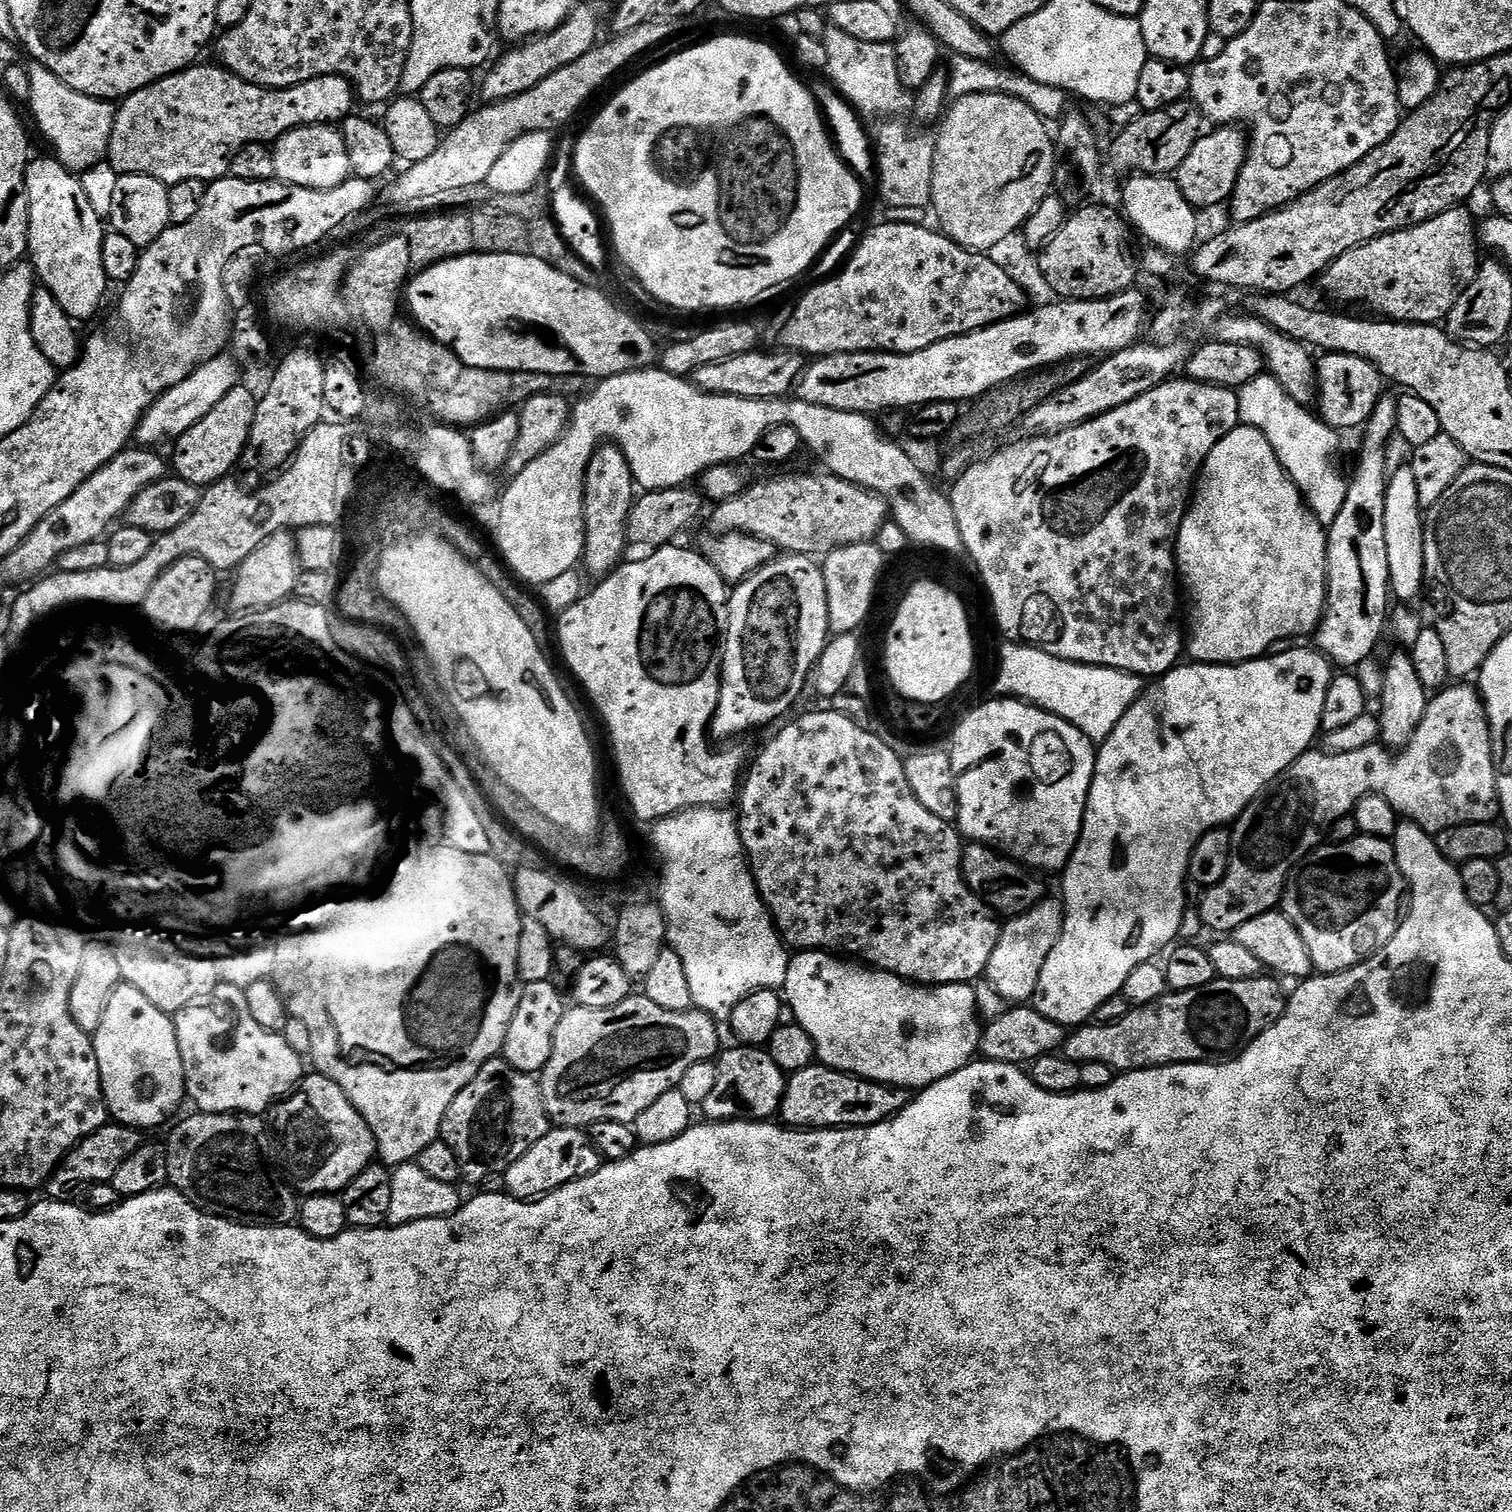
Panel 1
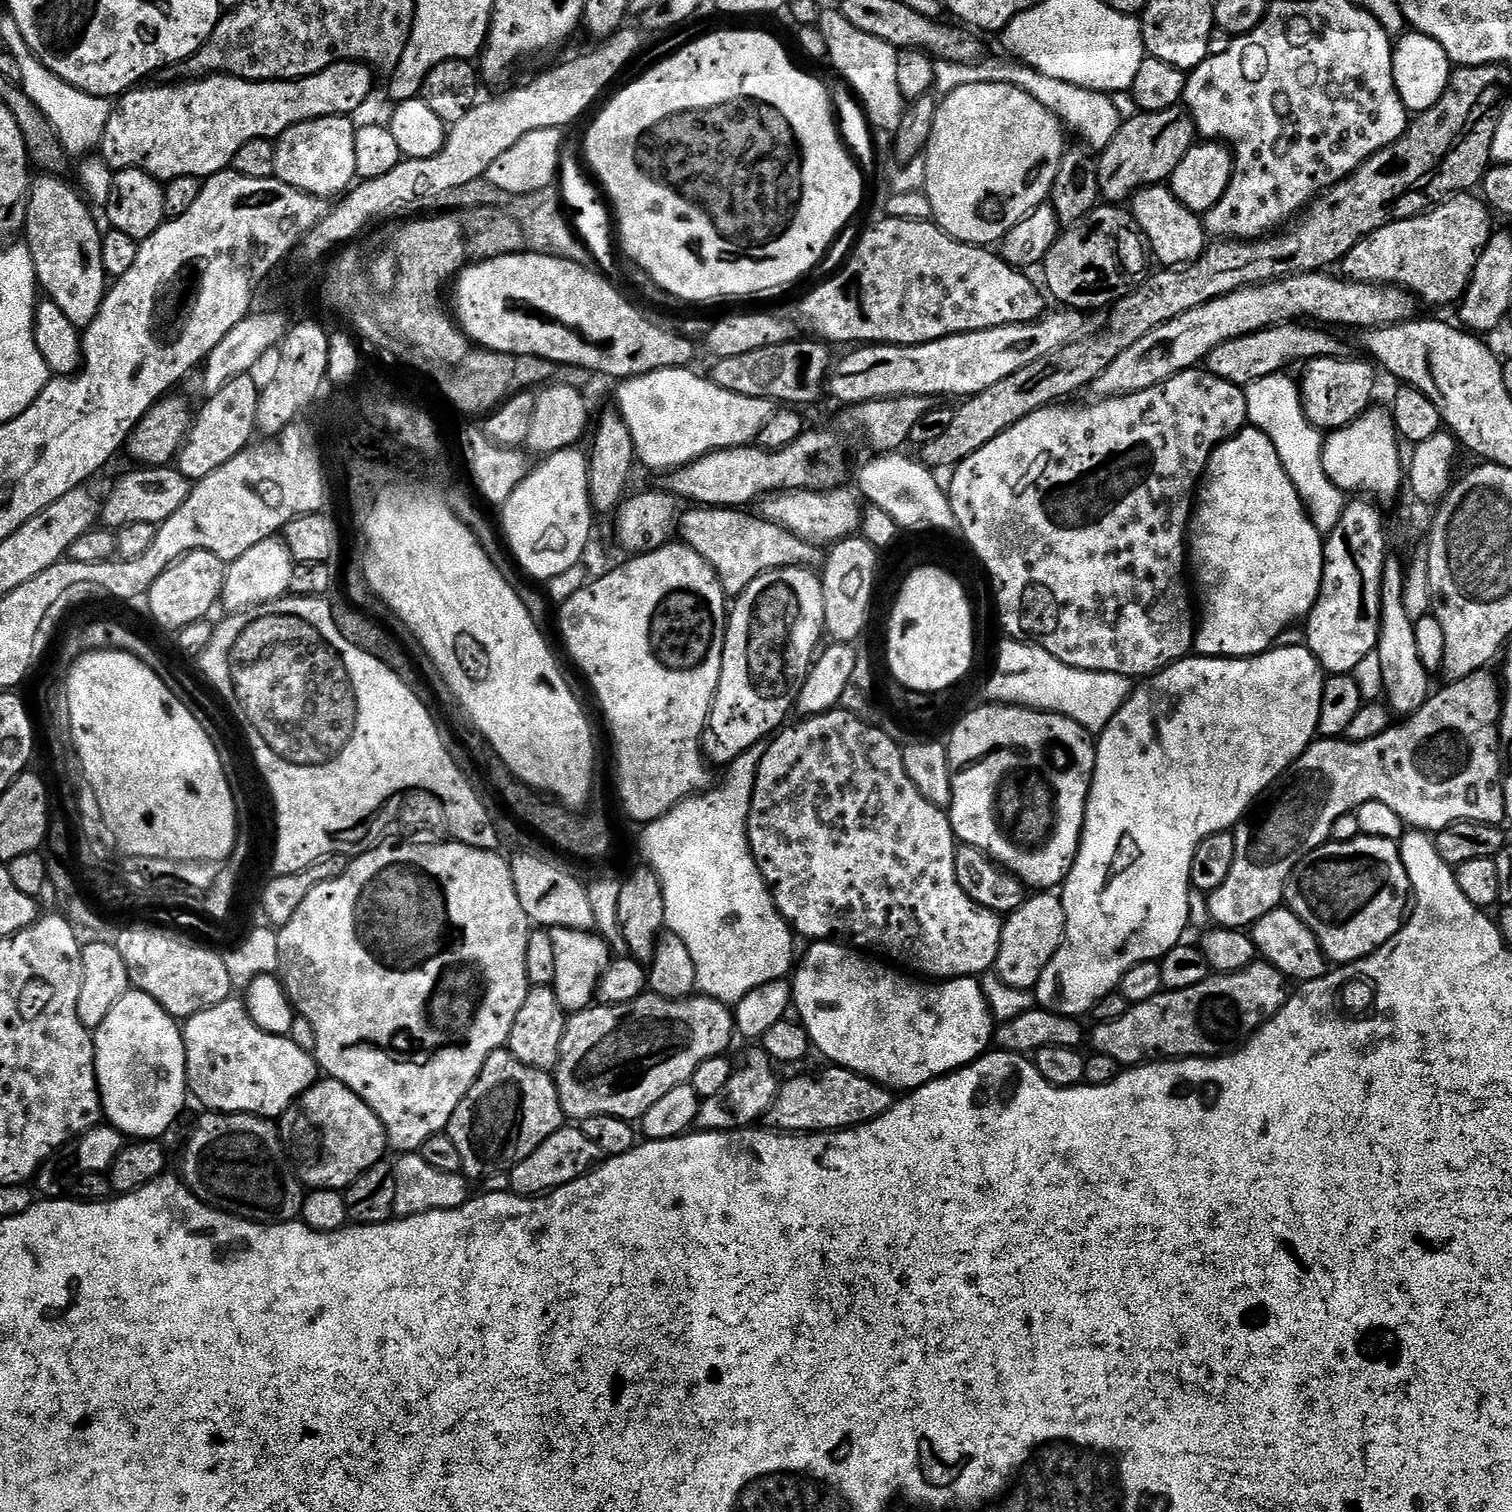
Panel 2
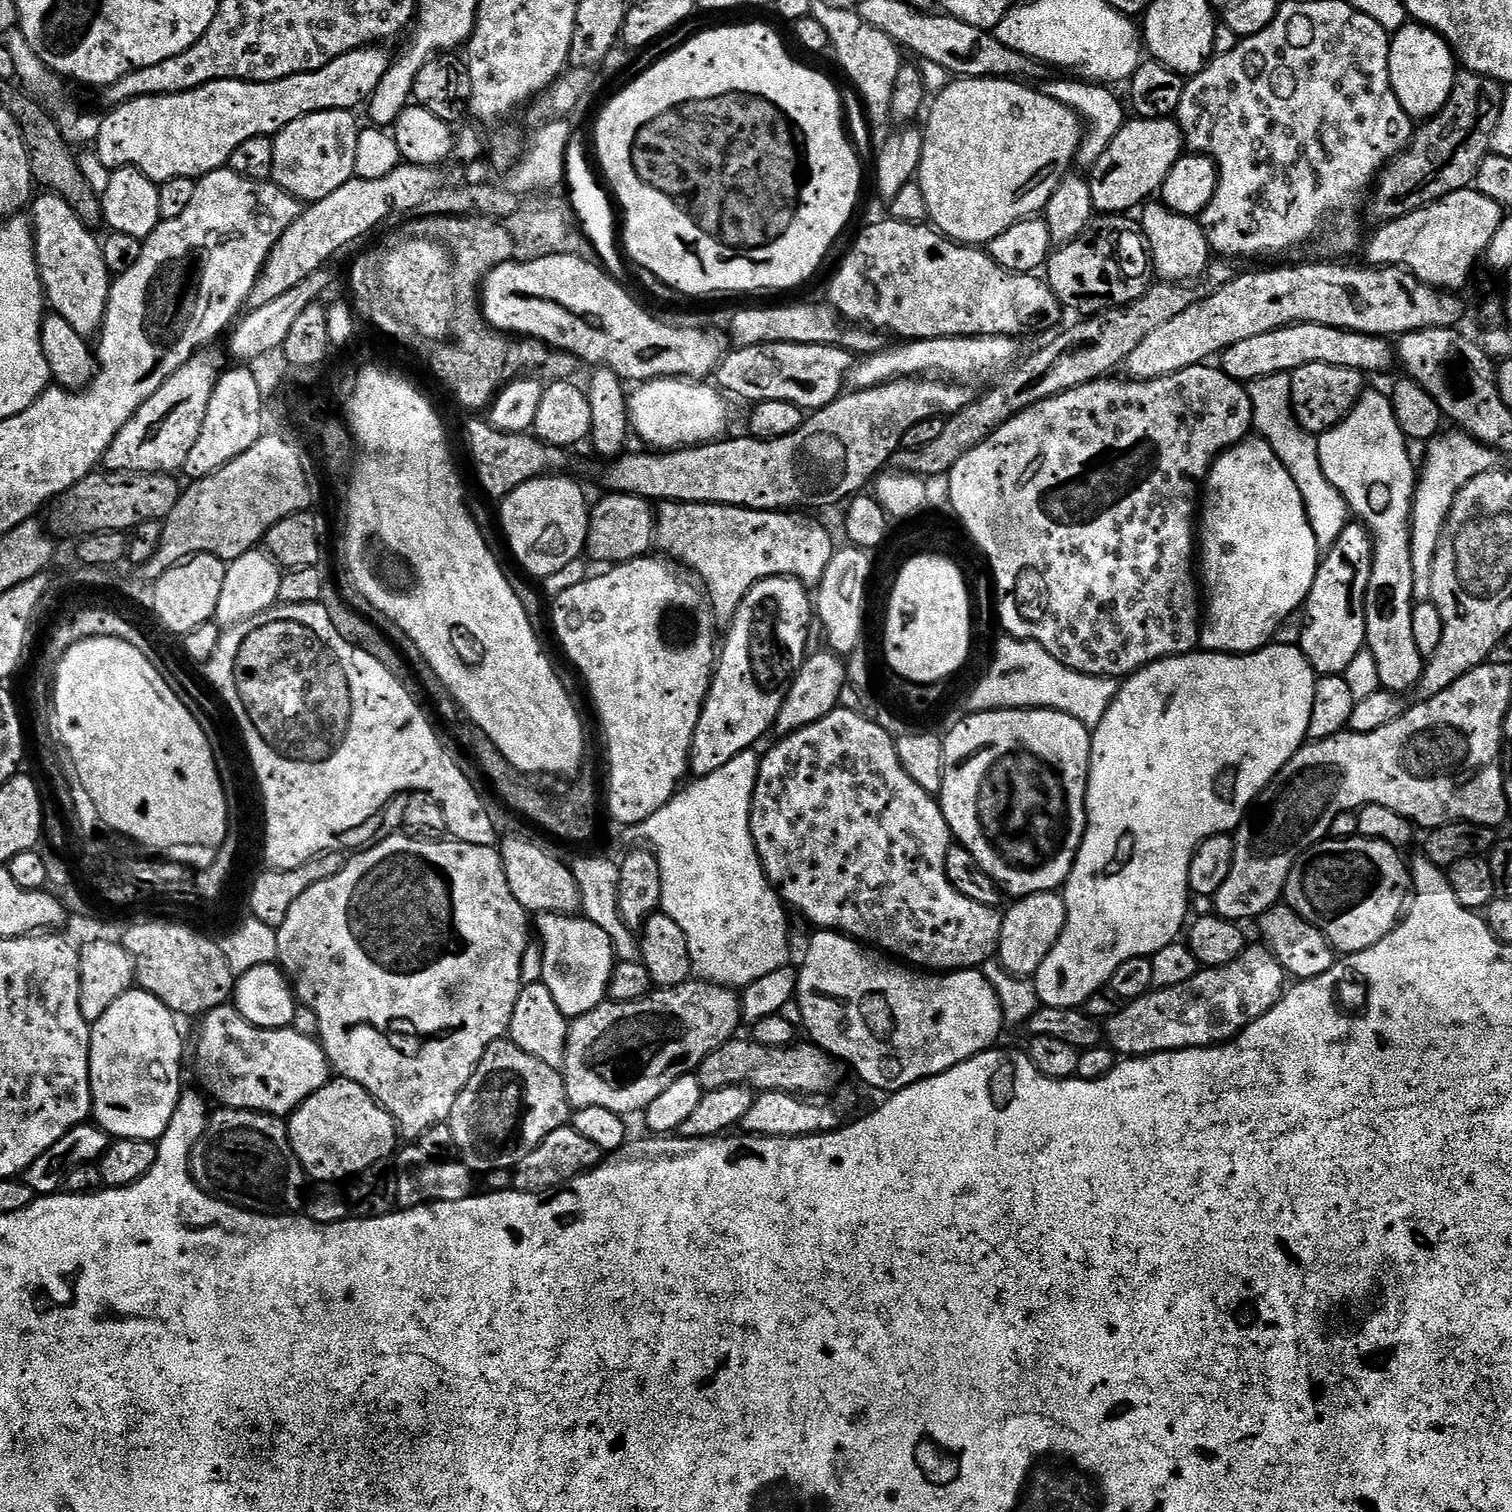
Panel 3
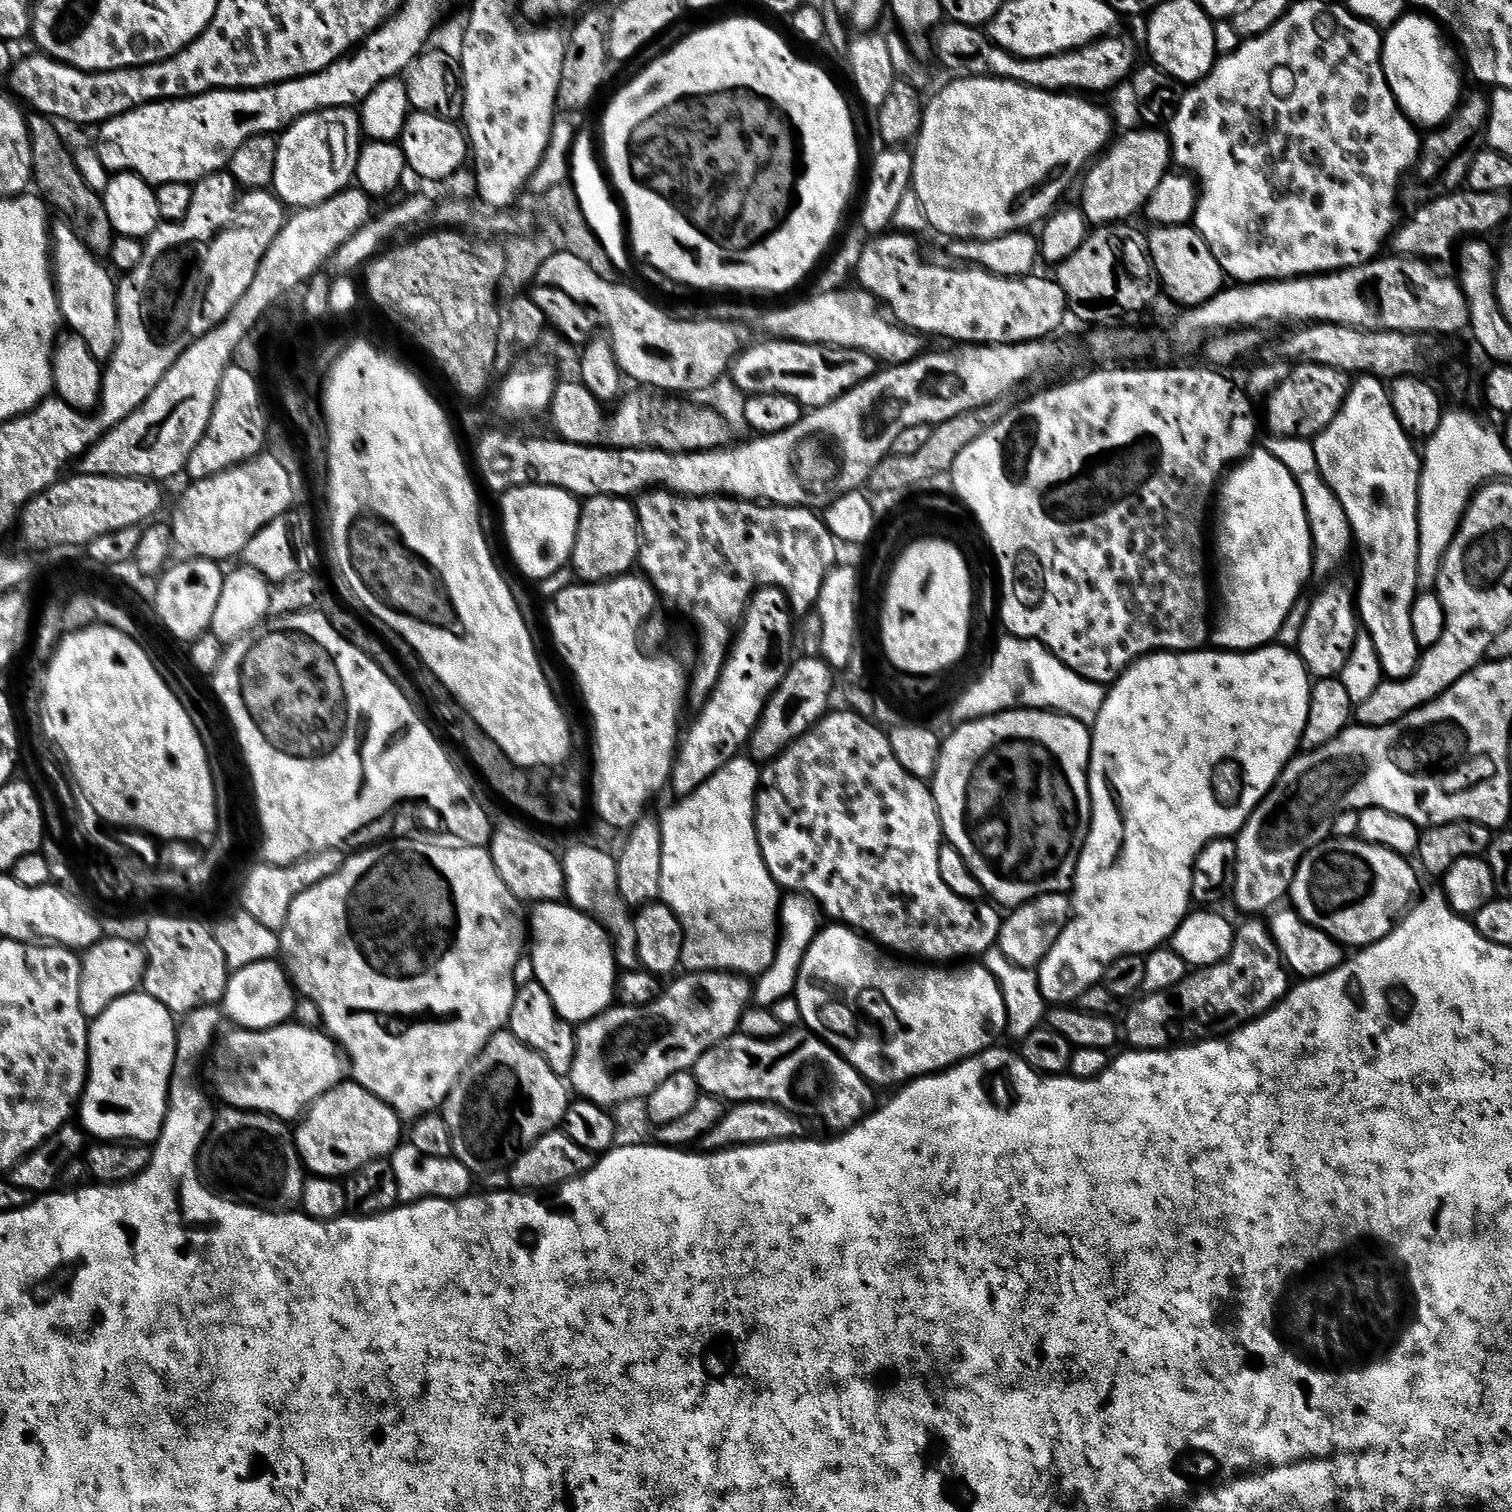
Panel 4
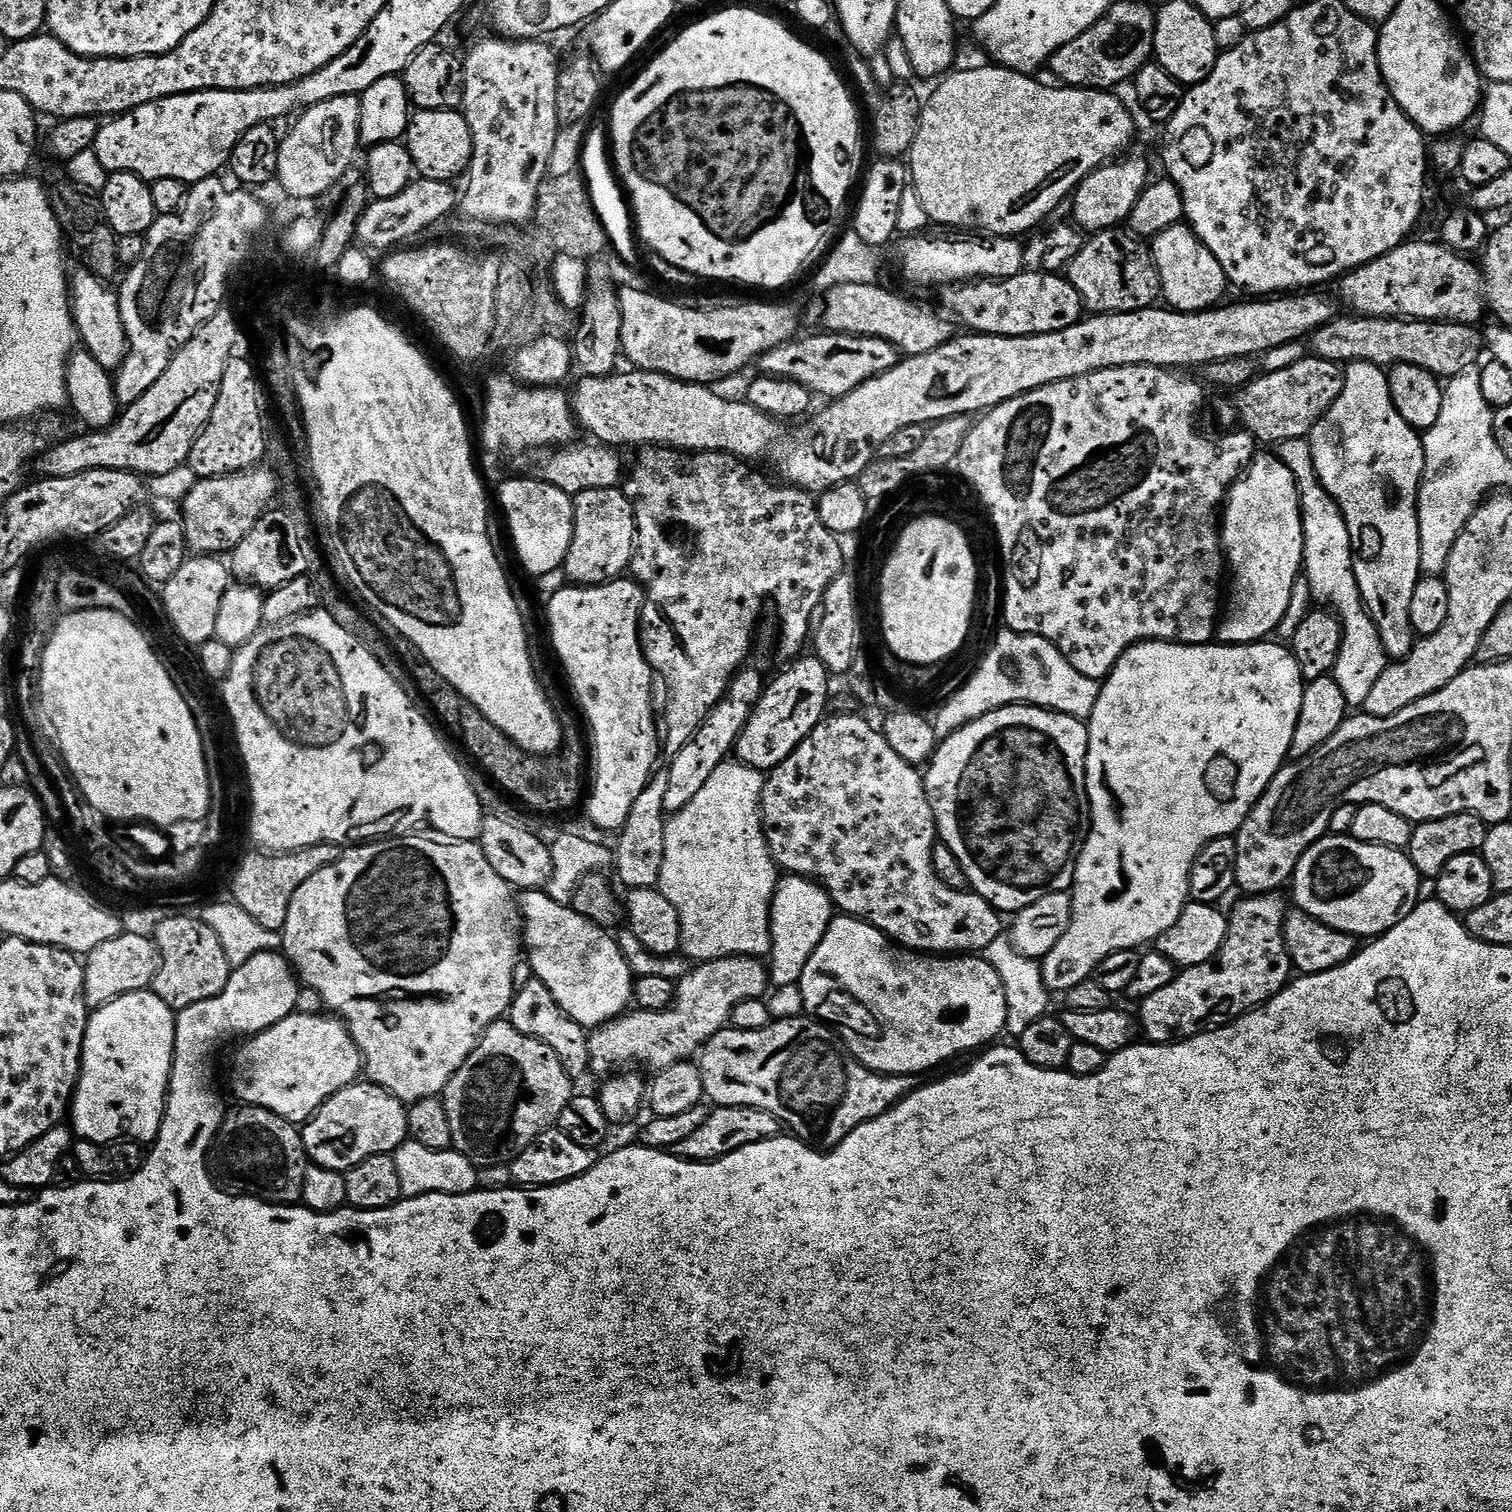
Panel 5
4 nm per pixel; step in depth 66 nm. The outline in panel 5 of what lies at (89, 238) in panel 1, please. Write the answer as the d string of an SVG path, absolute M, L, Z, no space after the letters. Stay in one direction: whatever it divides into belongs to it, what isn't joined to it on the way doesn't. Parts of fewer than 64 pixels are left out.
M87 270L73 271L70 276L70 307L79 343L107 372L119 372L128 356L128 335L120 313L120 297L105 281Z

